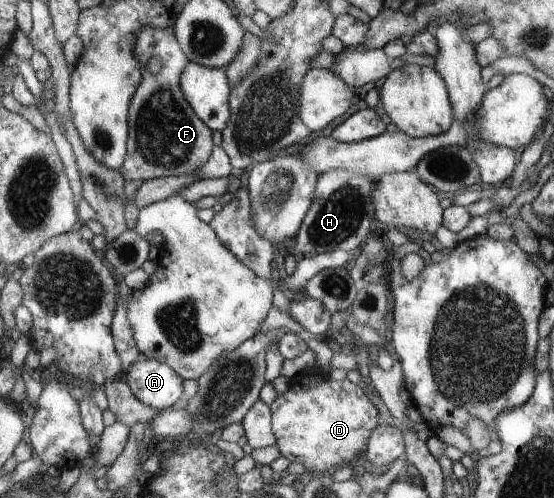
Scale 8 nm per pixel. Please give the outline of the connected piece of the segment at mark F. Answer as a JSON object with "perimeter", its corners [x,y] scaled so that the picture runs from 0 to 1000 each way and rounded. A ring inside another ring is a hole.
{"perimeter":[[[271,52],[249,56],[247,96],[242,96],[242,104],[249,104],[249,120],[256,124],[256,161],[242,187],[240,205],[235,207],[231,311],[224,333],[215,337],[217,349],[227,365],[242,365],[242,361],[262,363],[289,355],[329,353],[329,349],[361,341],[375,325],[386,297],[384,259],[350,225],[329,185],[327,151],[341,129],[339,108],[319,80],[319,70],[312,60],[289,60],[289,56],[271,56]],[[273,112],[285,116],[291,129],[289,143],[278,151],[264,137]]]}

